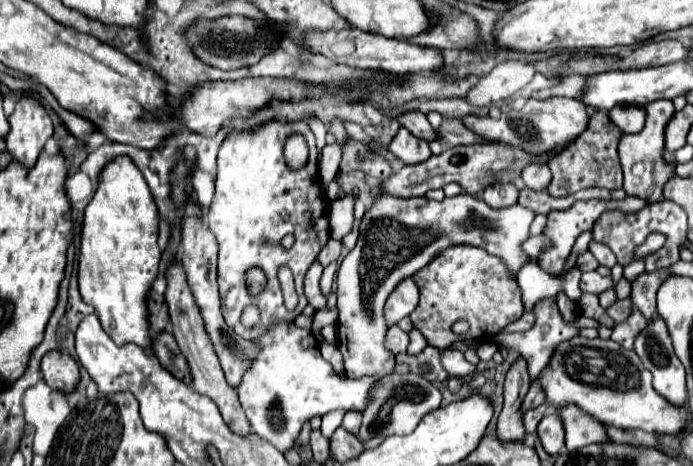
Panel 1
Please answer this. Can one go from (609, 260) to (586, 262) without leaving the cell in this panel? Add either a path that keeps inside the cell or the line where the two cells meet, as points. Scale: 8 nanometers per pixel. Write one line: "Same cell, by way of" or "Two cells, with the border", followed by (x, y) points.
Two cells, with the border (588, 250), (591, 251), (591, 253), (593, 253), (595, 259), (597, 259), (600, 266)

